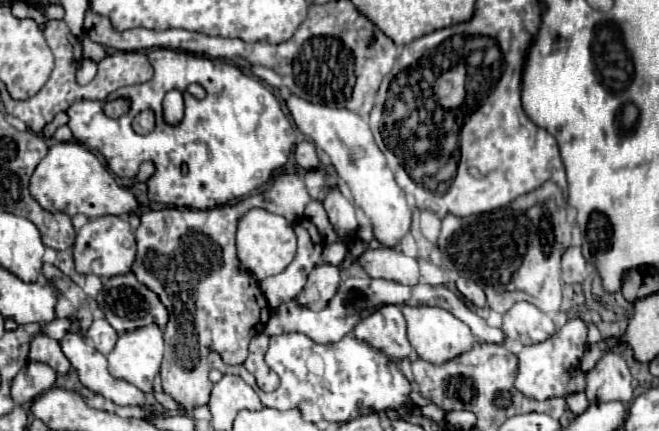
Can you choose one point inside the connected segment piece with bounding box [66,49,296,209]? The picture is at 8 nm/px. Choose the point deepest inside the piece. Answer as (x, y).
(232, 141)

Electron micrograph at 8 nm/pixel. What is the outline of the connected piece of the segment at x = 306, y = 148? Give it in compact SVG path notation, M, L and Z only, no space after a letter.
M310 141L298 143L294 155L296 155L298 165L304 167L304 169L308 169L308 171L310 171L310 169L316 169L316 167L320 165L318 155L316 155L316 147L314 147L314 143L310 143Z

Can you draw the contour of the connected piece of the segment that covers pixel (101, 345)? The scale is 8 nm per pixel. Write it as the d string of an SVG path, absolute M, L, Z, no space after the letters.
M96 319L88 329L88 339L94 343L94 347L102 355L108 355L118 341L118 333L110 327L110 323L106 319Z

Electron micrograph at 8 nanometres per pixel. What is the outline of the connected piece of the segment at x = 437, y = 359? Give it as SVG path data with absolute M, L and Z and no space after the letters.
M402 305L400 307L408 325L408 341L410 345L416 349L418 357L432 363L432 365L442 365L466 351L472 349L472 345L476 343L476 337L472 335L470 327L466 323L462 323L460 319L456 319L452 313L448 313L446 309L440 307L408 307Z

